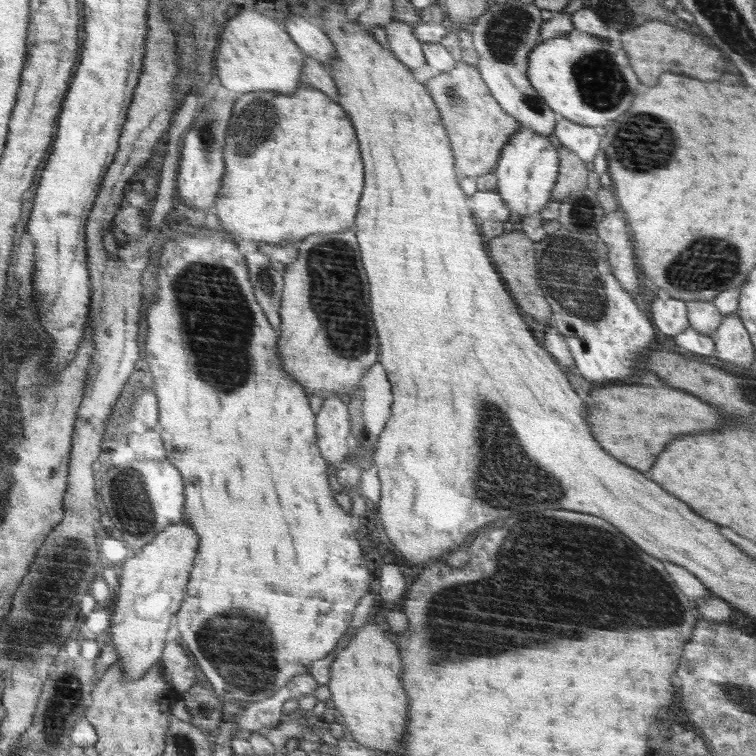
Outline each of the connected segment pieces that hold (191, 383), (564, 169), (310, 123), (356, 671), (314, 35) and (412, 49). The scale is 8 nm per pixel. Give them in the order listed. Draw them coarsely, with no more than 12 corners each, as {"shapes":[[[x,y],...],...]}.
{"shapes":[[[236,241],[144,320],[199,538],[175,633],[276,694],[370,590]],[[561,144],[559,176],[552,192],[561,203],[586,188],[589,170]],[[302,84],[235,98],[224,230],[351,229],[366,182],[342,106]],[[371,619],[327,682],[362,746],[402,750],[408,696],[394,642]],[[300,16],[282,22],[307,56],[327,67],[336,49]],[[410,22],[385,26],[389,49],[412,72],[426,64]]]}

